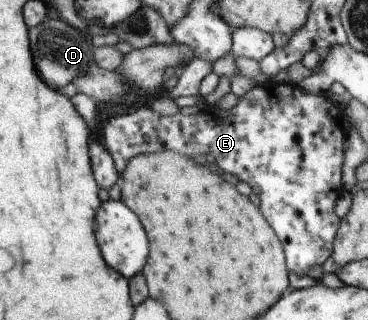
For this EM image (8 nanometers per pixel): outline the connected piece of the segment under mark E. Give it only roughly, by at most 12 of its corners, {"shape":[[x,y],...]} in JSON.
{"shape":[[258,82],[228,110],[145,105],[102,133],[135,156],[206,155],[247,183],[305,275],[332,252],[343,110]]}

